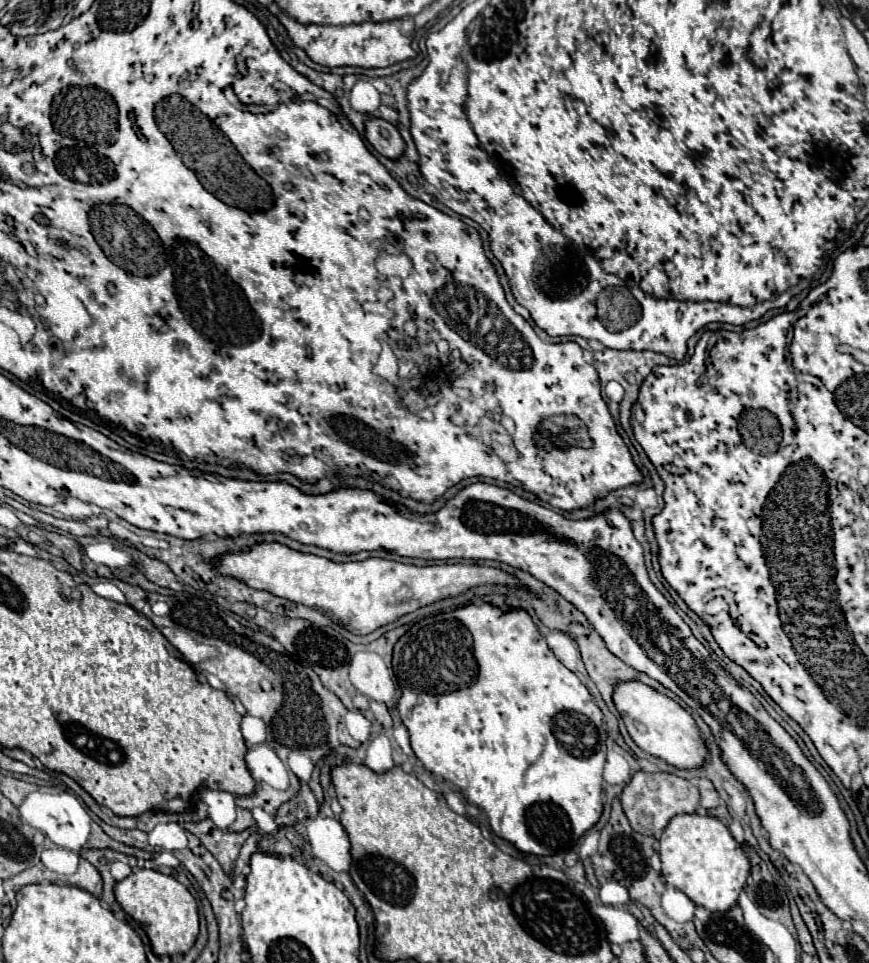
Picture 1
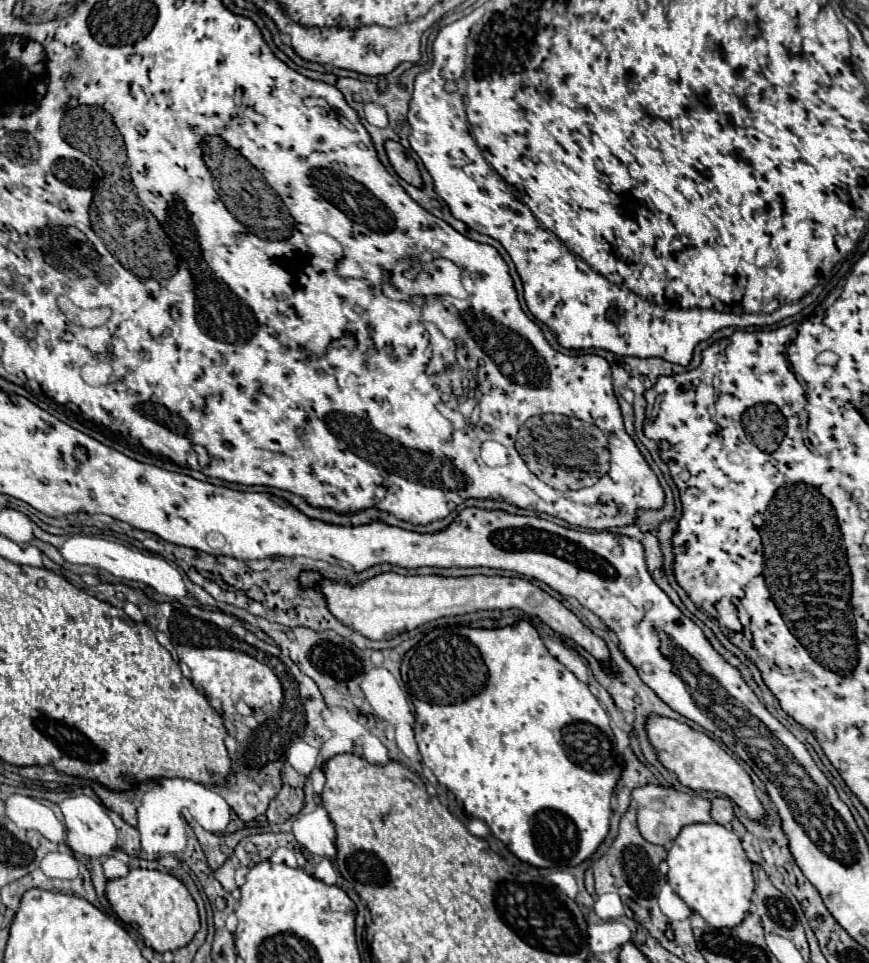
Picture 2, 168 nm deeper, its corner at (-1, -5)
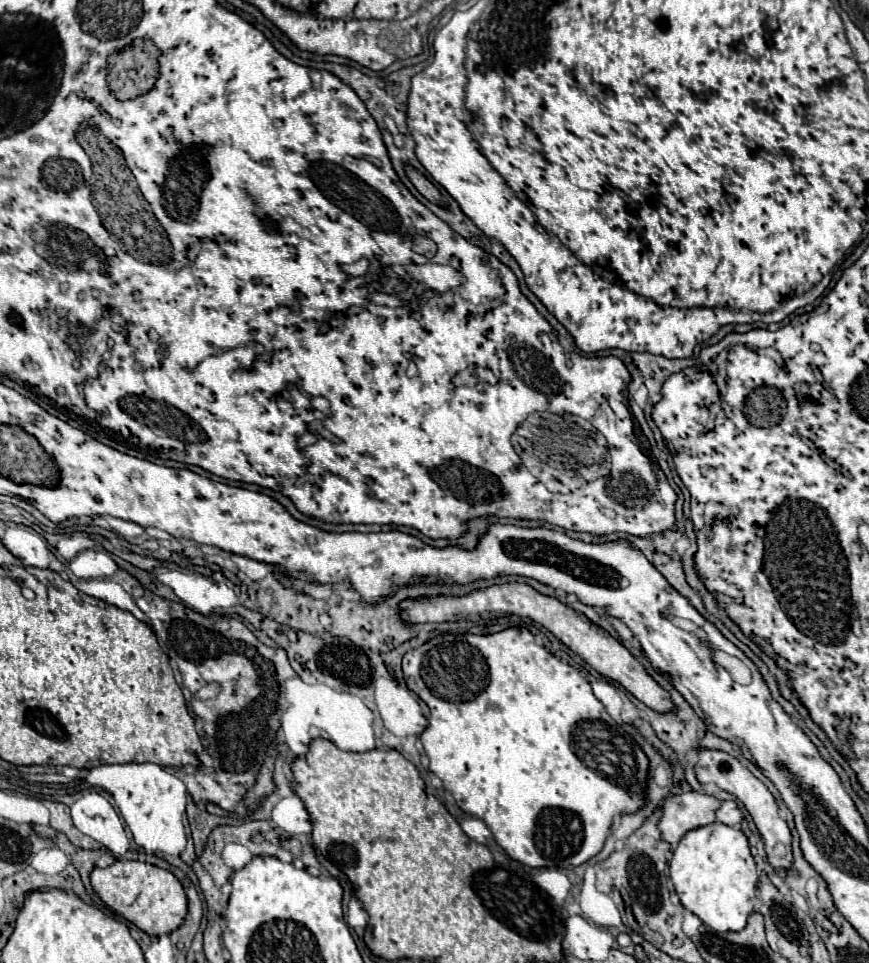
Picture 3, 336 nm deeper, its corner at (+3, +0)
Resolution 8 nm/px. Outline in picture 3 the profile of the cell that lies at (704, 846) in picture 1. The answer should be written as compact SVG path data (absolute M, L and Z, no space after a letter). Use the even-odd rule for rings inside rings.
M715 822L687 832L673 852L669 868L681 904L697 914L711 930L737 932L745 928L757 900L757 866L749 850L749 840L739 828Z

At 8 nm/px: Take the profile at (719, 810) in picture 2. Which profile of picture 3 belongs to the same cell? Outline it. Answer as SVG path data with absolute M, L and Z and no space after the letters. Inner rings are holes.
M729 800L729 802L723 802L721 808L717 810L717 820L723 822L723 824L727 824L727 826L739 828L741 826L741 820L743 820L743 814L737 808L737 804L733 800Z

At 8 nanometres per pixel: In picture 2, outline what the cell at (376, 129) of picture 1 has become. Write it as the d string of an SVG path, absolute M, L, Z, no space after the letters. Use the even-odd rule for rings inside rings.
M389 139L389 141L385 141L385 151L387 151L387 157L389 157L395 173L397 173L403 181L407 181L407 183L411 183L411 185L415 185L415 187L421 187L421 175L419 175L417 163L415 163L415 159L407 153L407 149L405 149L401 143Z

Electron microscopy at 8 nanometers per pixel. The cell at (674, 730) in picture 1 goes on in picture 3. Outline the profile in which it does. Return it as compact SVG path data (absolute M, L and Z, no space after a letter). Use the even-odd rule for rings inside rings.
M699 750L695 772L697 772L697 780L701 784L717 784L721 790L733 794L737 800L741 800L745 804L745 808L753 816L757 830L765 842L769 866L777 874L787 874L787 870L791 870L791 866L793 866L791 830L789 830L787 822L783 818L779 818L779 806L777 806L773 794L767 790L767 786L761 780L757 780L737 758L733 758L725 752L717 752L717 750Z

